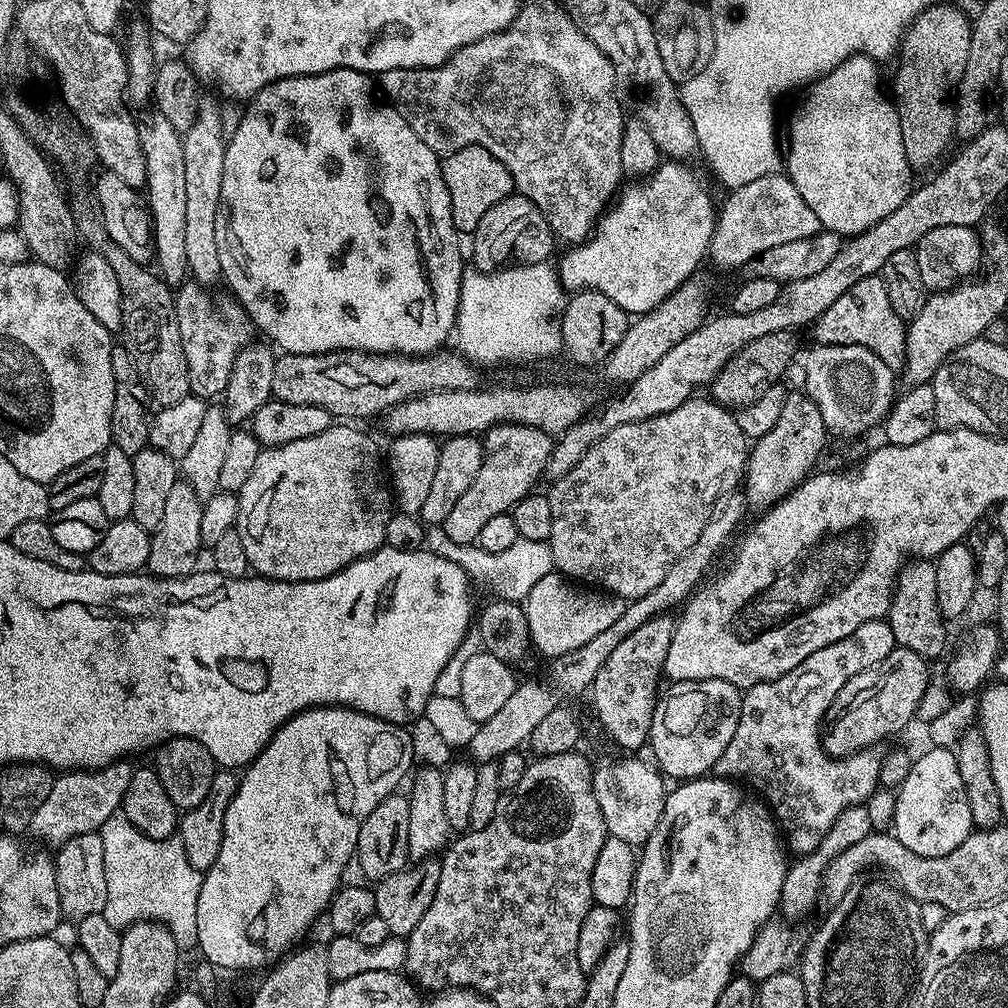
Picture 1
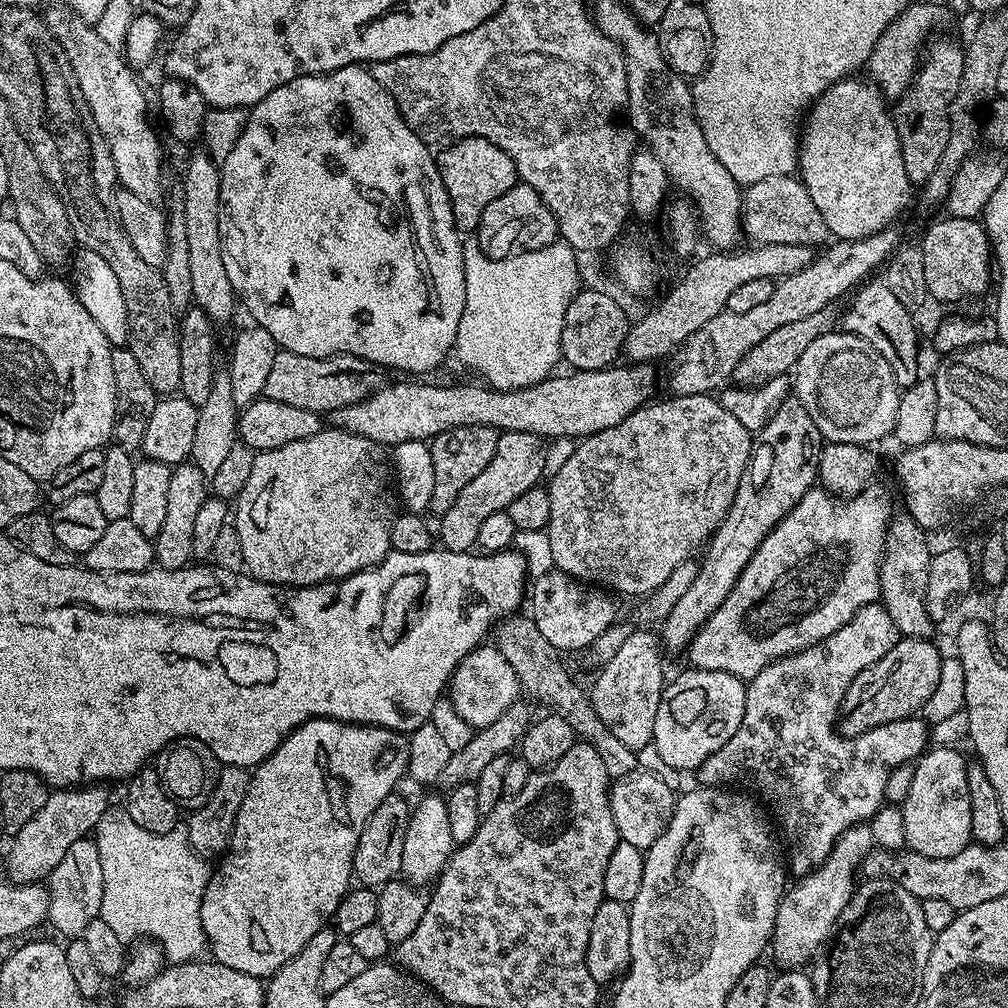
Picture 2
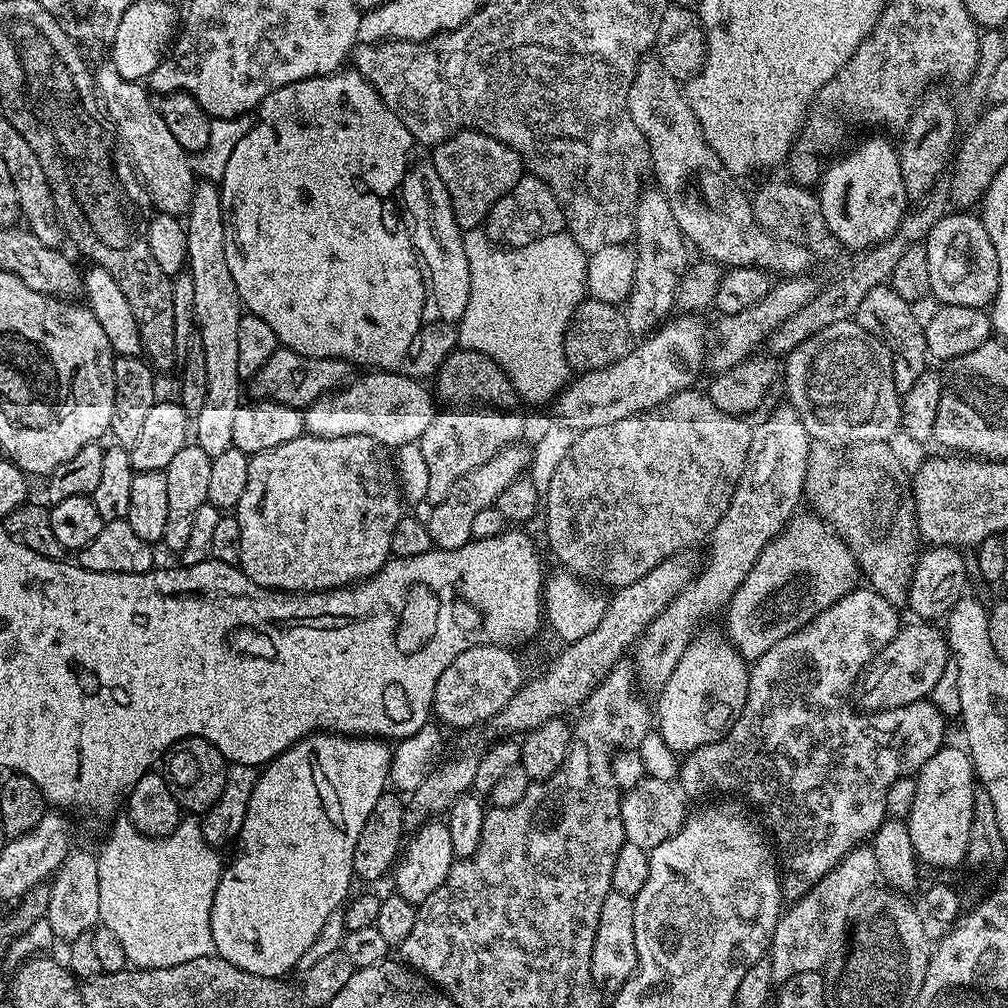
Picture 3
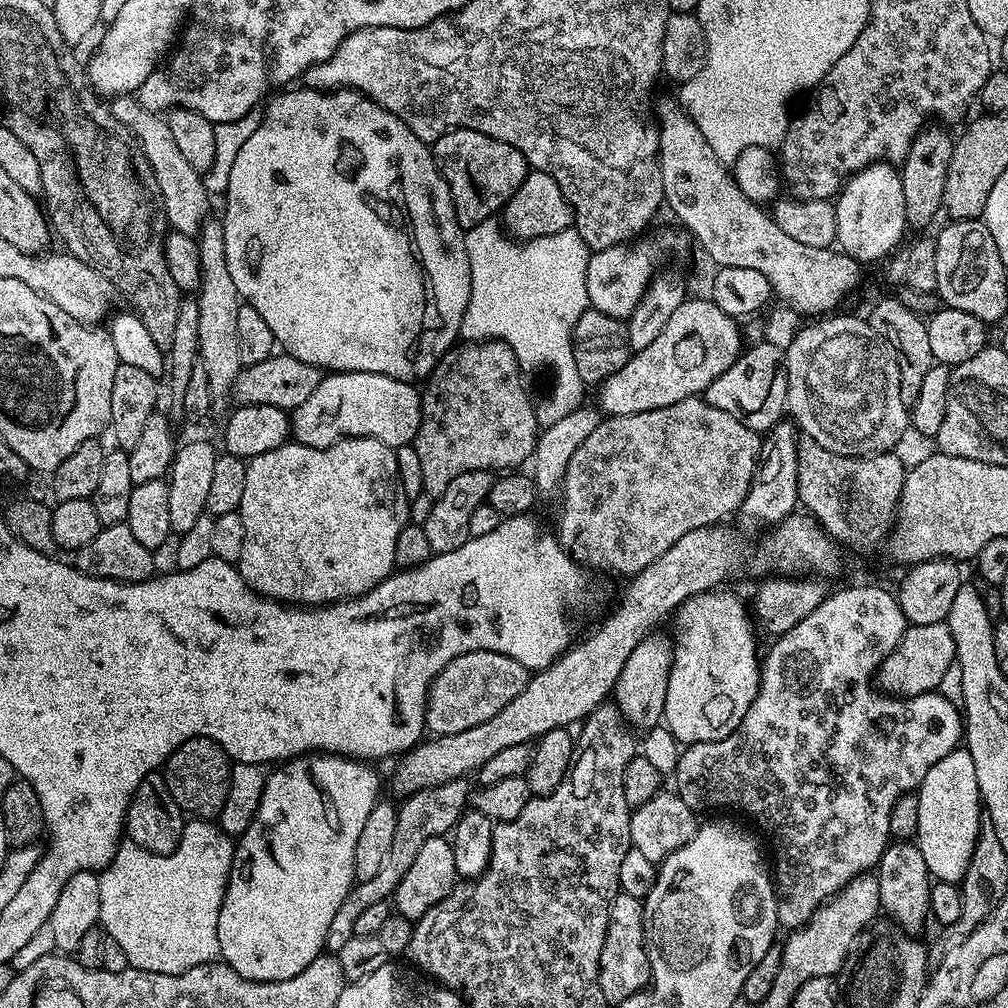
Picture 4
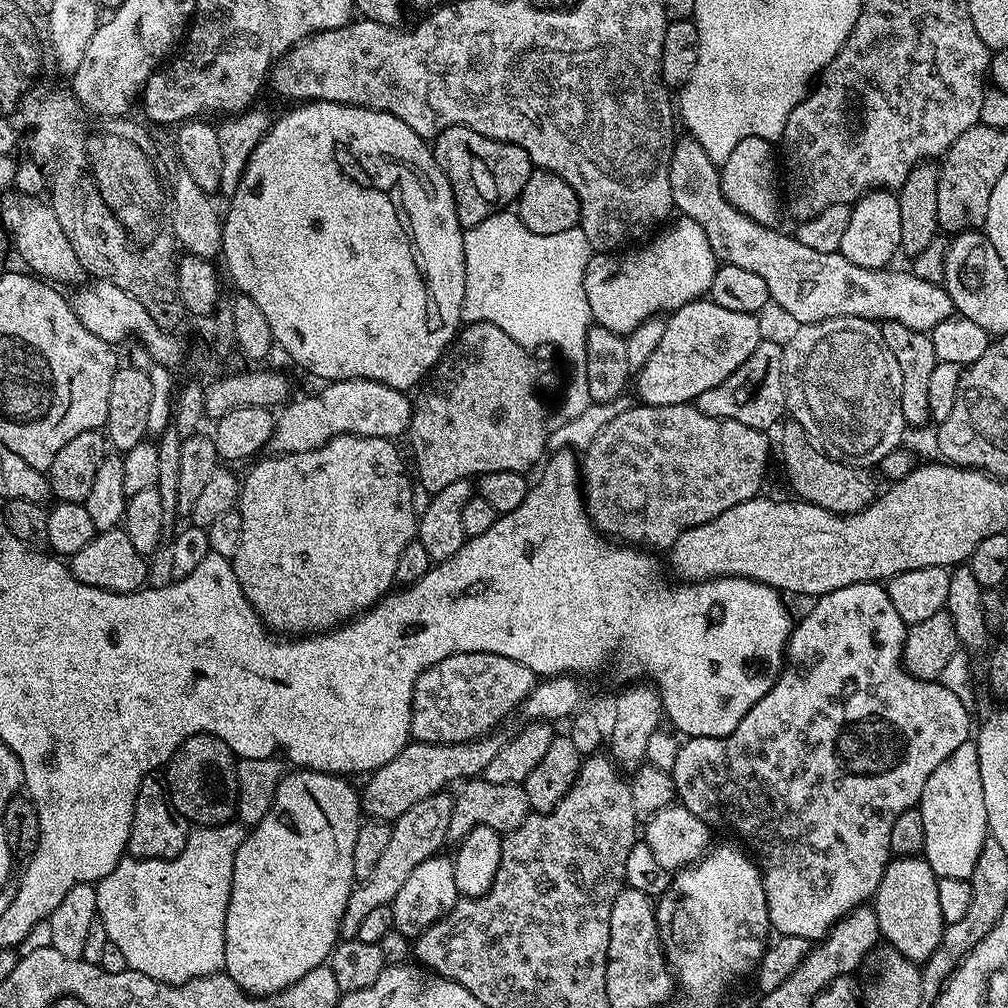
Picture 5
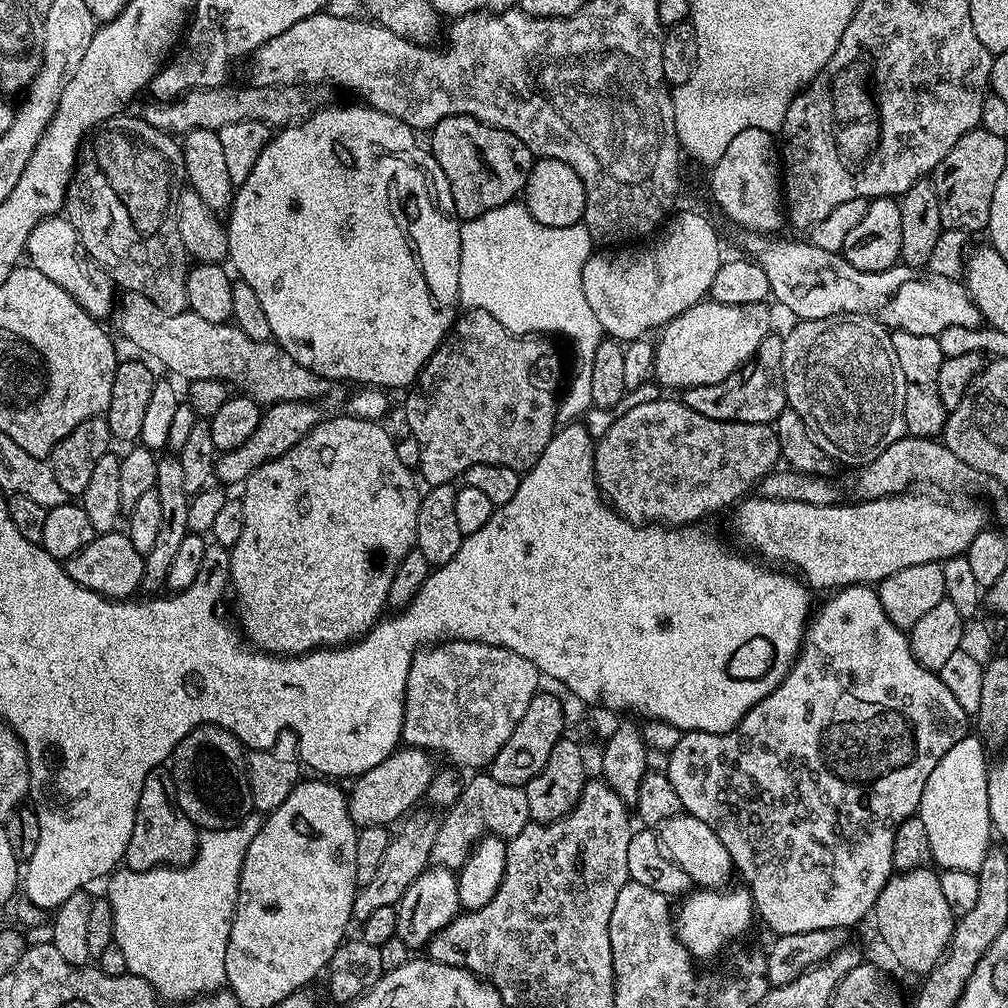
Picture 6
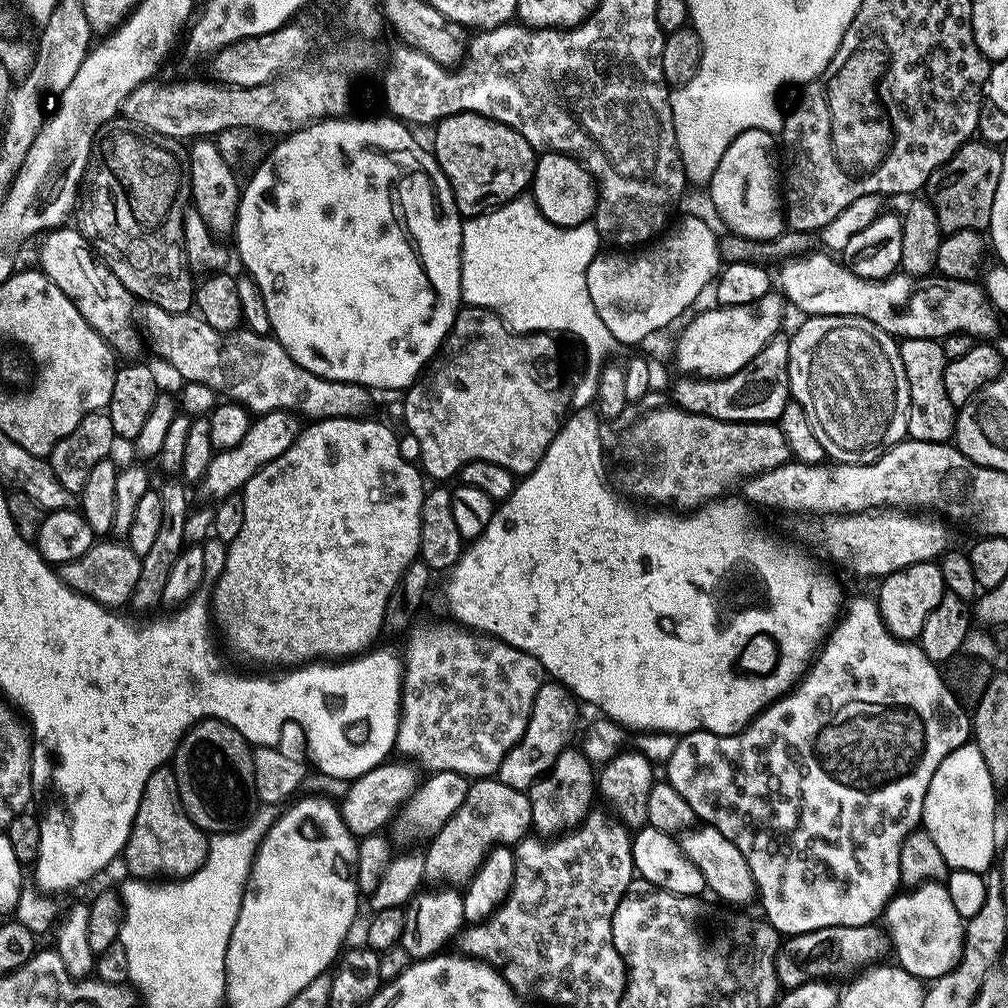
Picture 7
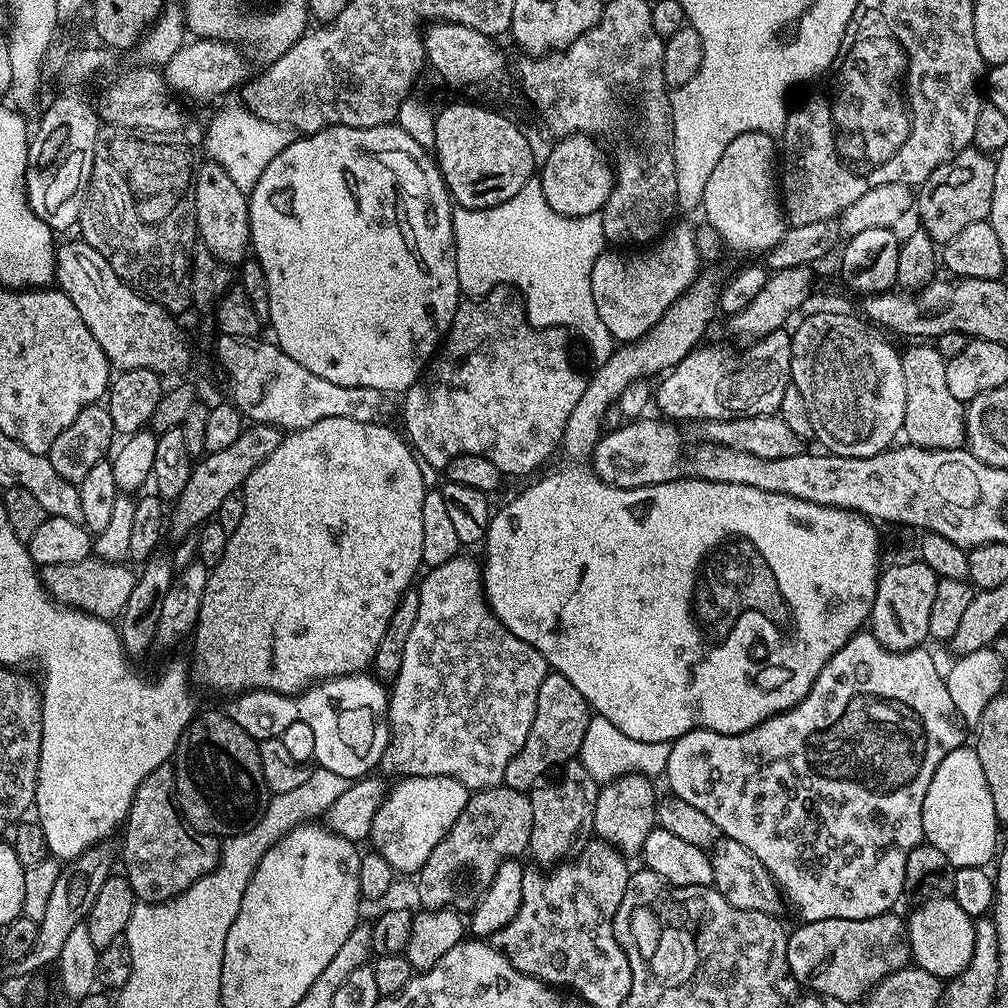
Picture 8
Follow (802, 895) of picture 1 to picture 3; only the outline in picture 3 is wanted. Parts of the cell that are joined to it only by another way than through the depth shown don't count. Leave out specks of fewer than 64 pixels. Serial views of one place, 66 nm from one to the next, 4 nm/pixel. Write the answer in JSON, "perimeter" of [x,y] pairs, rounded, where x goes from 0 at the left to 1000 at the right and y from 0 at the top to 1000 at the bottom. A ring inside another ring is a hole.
{"perimeter":[[[864,840],[846,841],[805,884],[801,885],[794,893],[789,894],[783,900],[786,902],[783,905],[781,902],[775,908],[766,928],[764,955],[767,973],[777,974],[788,970],[788,966],[817,962],[821,951],[829,943],[831,943],[830,945],[834,943],[835,938],[842,928],[843,914],[847,909],[845,900],[848,899],[849,892],[857,884],[860,886],[866,880],[864,877],[870,873],[868,847]]]}

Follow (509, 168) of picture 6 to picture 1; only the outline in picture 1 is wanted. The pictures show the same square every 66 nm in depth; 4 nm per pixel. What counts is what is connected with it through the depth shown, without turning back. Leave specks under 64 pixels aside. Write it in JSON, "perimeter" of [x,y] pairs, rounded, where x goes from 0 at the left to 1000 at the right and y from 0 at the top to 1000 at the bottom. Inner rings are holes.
{"perimeter":[[[462,145],[458,149],[443,152],[438,158],[437,168],[442,188],[446,192],[446,212],[450,216],[453,231],[471,230],[474,220],[478,220],[486,204],[509,193],[506,169],[502,169],[502,165],[498,165],[498,161],[494,161],[494,157],[486,153],[486,149],[478,149],[478,145]]]}

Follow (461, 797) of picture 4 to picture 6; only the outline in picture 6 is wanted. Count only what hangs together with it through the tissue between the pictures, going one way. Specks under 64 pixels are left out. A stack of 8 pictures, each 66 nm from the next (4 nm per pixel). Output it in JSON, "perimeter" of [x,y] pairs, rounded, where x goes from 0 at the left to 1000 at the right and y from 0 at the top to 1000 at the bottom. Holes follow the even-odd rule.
{"perimeter":[[[410,805],[400,811],[392,822],[391,828],[386,832],[383,839],[383,847],[379,850],[379,856],[375,859],[375,864],[367,875],[360,878],[354,884],[349,900],[349,913],[360,915],[371,907],[371,903],[376,903],[378,899],[392,899],[397,896],[399,887],[421,866],[422,861],[426,860],[429,851],[429,840],[431,839],[431,827],[435,827],[436,813],[425,806]]]}

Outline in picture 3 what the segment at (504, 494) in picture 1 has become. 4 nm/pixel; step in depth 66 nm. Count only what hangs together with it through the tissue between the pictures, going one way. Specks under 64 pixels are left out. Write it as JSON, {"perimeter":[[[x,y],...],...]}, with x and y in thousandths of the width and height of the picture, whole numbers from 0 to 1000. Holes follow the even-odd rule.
{"perimeter":[[[514,439],[499,444],[490,454],[486,454],[486,458],[482,458],[482,462],[474,462],[474,466],[468,466],[466,470],[462,470],[454,478],[450,478],[446,490],[438,500],[432,501],[428,505],[429,509],[423,512],[427,534],[434,545],[454,546],[464,540],[464,537],[468,535],[470,514],[478,506],[489,503],[493,494],[511,476],[517,475],[525,467],[528,461],[528,448],[520,443],[519,439]]]}

